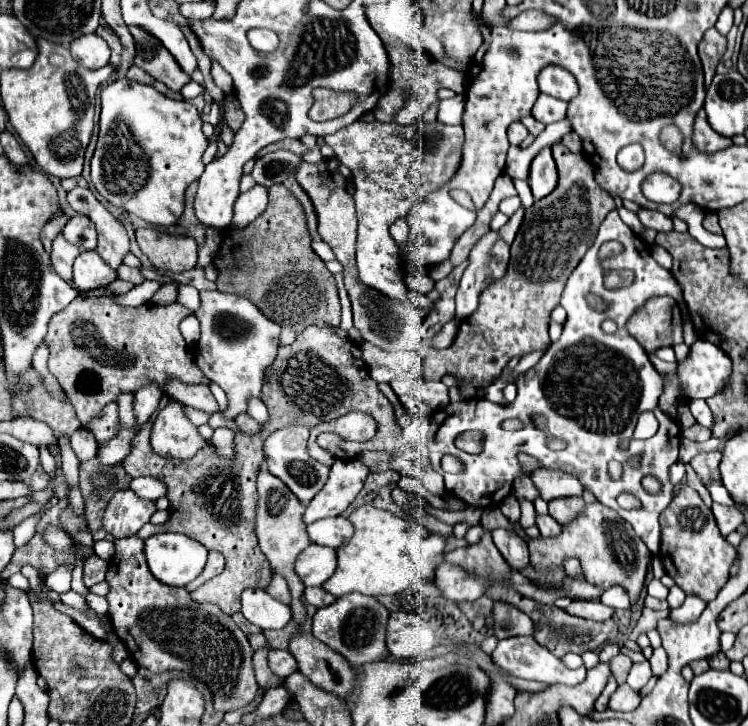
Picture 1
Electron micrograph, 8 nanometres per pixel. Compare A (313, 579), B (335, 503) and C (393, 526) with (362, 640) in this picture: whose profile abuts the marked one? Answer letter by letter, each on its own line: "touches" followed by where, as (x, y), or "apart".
A: apart
B: apart
C: touches (358, 592)

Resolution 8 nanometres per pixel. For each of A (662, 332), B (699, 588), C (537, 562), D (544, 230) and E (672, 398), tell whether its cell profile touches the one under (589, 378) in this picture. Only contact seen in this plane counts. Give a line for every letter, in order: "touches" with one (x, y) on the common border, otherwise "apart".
A: touches (637, 309)
B: touches (659, 521)
C: touches (628, 523)
D: touches (583, 255)
E: touches (662, 388)

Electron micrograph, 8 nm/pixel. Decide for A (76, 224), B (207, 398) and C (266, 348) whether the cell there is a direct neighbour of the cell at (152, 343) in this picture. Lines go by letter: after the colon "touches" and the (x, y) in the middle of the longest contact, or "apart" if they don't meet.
A: apart
B: touches (182, 382)
C: touches (200, 369)

